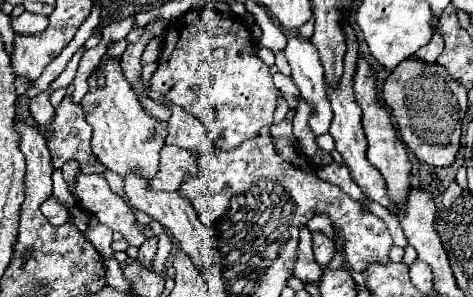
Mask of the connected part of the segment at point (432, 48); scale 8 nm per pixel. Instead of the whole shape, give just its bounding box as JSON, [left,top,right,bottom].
[419,16,443,64]

